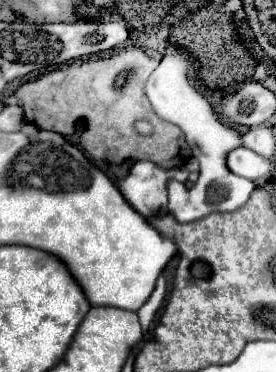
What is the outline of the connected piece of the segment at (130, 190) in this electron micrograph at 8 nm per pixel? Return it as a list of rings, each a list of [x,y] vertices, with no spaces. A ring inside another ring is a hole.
[[[149,160],[135,162],[129,176],[119,182],[121,194],[129,200],[129,204],[141,212],[145,218],[157,216],[167,208],[167,182],[177,178],[185,182],[189,170],[185,166],[165,170]]]

